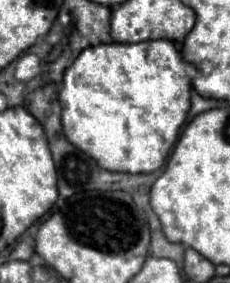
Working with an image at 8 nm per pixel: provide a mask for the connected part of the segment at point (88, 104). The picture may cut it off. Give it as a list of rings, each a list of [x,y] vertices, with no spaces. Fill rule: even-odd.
[[[168,39],[142,41],[134,45],[108,43],[84,49],[76,61],[64,71],[62,89],[58,95],[62,107],[62,131],[66,139],[92,155],[106,171],[120,173],[152,173],[160,169],[174,147],[180,127],[190,109],[190,79],[196,69],[182,61],[180,53]]]

